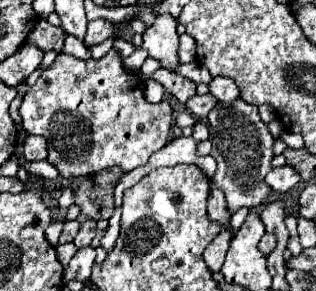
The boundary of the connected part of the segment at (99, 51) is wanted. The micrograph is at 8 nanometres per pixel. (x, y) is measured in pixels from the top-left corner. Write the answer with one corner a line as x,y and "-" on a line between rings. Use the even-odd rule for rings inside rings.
108,38
99,45
92,47
87,47
88,51
91,53
92,58
99,59
103,57
110,49
113,47
113,38

